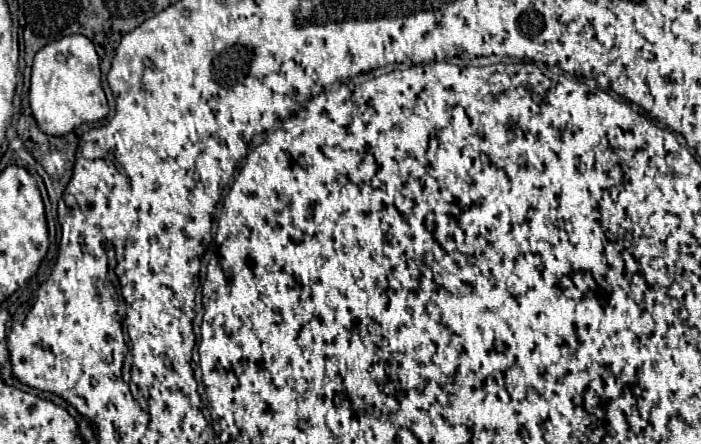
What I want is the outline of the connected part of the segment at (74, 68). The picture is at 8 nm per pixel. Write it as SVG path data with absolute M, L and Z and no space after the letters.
M70 34L36 52L30 80L30 108L38 128L50 136L62 136L82 122L106 118L108 102L100 82L98 54L86 36Z

